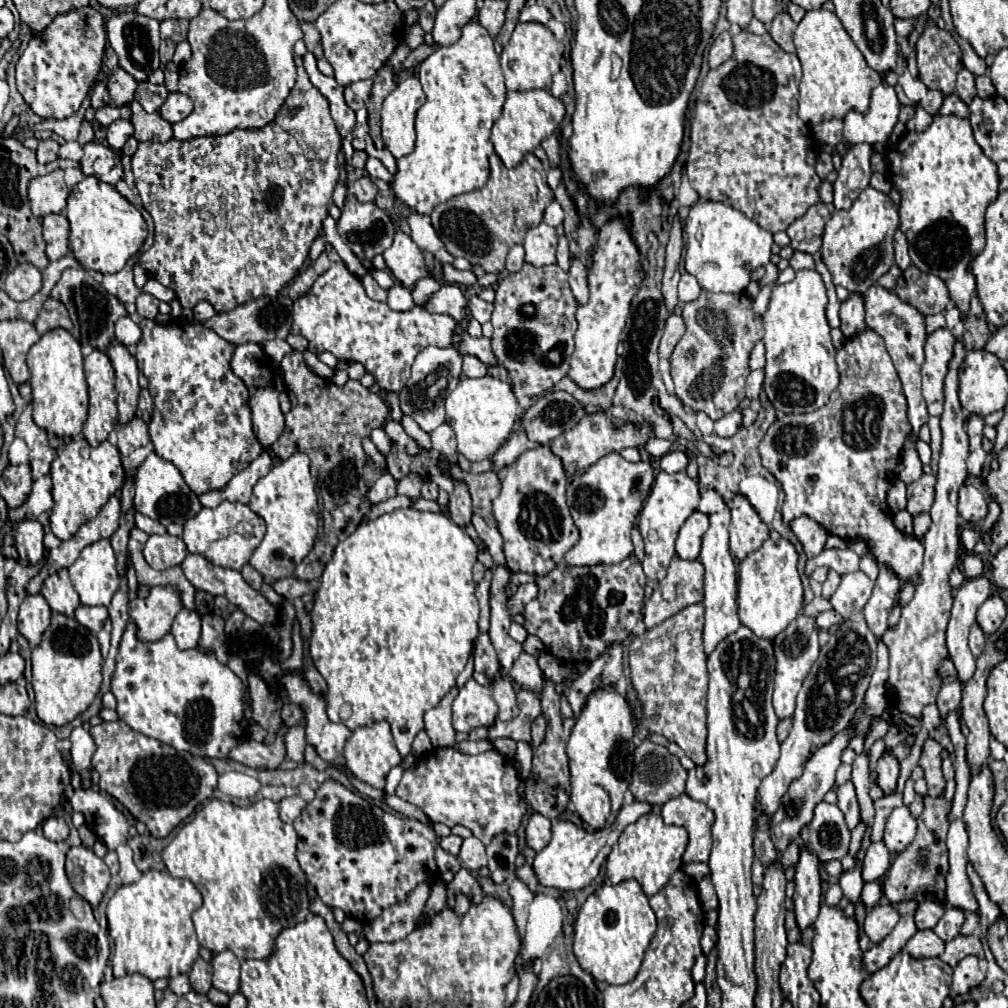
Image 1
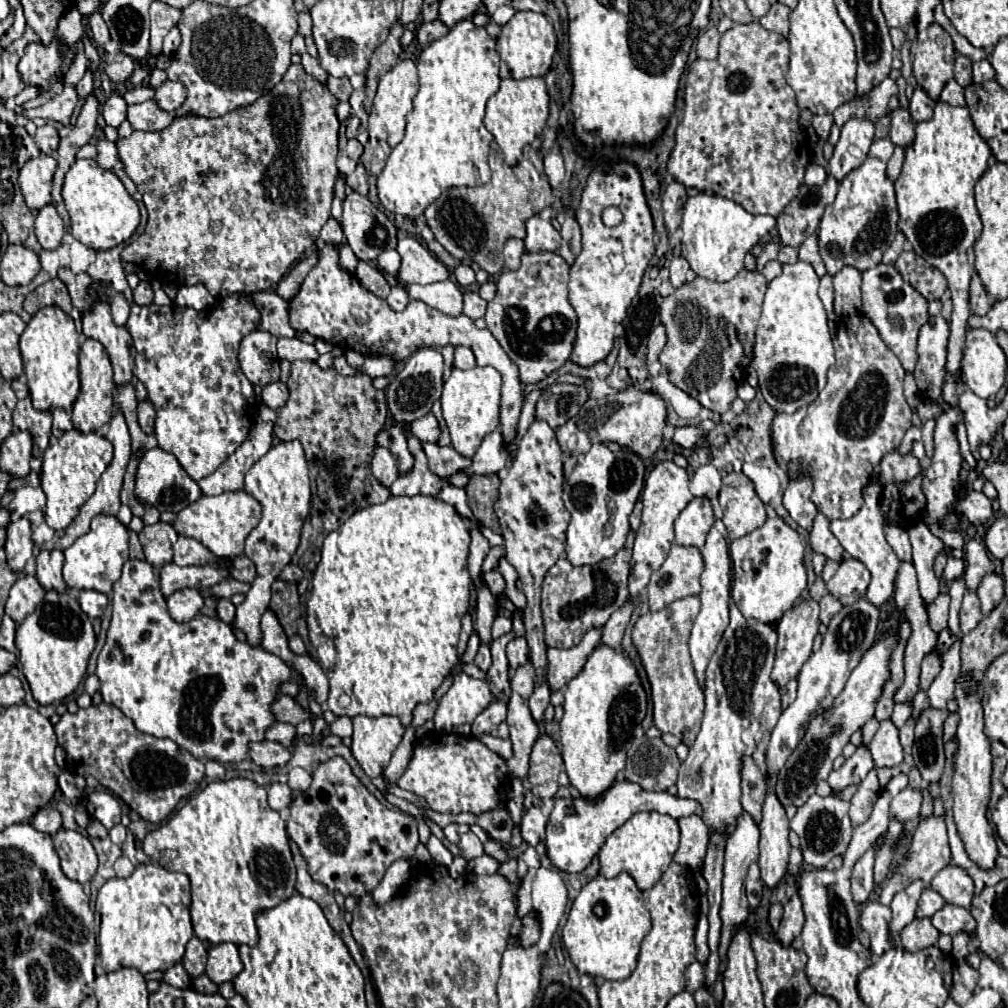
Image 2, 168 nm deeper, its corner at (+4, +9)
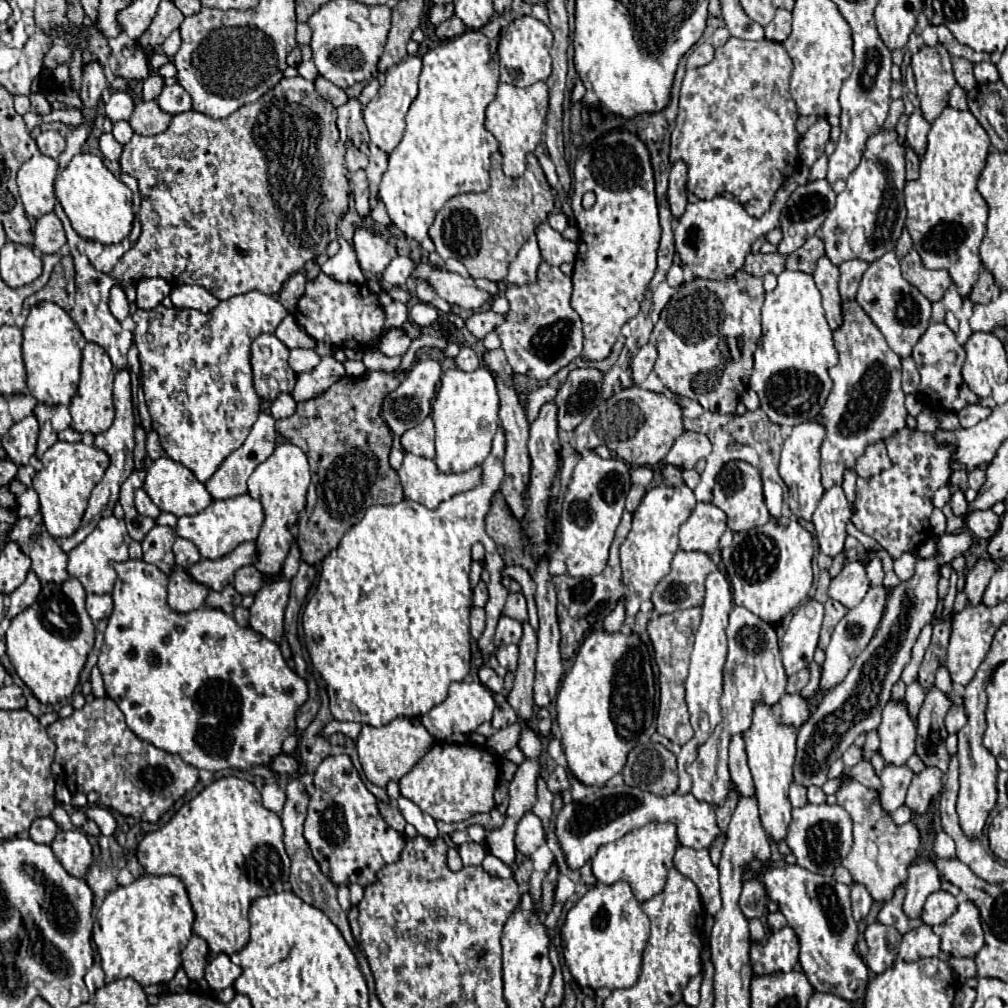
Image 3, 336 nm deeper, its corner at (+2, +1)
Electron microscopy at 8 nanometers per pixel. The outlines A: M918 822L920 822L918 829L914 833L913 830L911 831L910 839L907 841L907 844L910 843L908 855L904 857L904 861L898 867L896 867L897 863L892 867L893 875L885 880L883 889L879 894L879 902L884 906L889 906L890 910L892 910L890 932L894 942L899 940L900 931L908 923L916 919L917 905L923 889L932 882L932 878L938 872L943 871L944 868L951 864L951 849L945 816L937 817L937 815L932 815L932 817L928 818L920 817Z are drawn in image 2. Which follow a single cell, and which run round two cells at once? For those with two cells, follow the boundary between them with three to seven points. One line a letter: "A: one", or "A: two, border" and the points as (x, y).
A: two, border (927, 883), (920, 878), (913, 879), (892, 898), (890, 905)

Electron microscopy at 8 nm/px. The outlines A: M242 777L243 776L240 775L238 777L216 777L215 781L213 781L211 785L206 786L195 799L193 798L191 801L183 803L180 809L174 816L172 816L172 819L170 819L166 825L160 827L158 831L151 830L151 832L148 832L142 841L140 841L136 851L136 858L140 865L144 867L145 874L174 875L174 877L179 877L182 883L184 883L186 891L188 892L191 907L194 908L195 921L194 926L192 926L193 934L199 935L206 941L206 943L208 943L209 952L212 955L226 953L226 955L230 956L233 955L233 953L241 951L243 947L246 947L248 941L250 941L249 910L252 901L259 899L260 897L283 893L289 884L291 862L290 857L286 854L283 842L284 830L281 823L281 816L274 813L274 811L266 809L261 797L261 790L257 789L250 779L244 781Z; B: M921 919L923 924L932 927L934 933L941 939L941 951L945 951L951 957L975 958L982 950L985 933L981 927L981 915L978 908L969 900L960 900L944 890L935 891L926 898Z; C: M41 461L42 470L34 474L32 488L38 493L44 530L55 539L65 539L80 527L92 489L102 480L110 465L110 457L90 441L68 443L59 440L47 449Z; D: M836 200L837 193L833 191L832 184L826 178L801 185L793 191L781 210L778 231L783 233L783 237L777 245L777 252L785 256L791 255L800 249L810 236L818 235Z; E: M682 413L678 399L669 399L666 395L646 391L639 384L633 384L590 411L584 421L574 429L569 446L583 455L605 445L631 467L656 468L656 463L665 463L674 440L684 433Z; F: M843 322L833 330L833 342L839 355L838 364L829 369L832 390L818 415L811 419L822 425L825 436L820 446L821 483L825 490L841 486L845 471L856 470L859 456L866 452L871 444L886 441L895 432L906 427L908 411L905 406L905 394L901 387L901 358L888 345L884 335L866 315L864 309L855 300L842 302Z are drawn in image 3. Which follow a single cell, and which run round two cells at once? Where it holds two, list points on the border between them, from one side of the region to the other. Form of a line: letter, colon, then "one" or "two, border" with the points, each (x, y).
A: one
B: two, border (960, 900), (955, 910), (949, 916), (942, 922), (931, 926)
C: one
D: one
E: one
F: one

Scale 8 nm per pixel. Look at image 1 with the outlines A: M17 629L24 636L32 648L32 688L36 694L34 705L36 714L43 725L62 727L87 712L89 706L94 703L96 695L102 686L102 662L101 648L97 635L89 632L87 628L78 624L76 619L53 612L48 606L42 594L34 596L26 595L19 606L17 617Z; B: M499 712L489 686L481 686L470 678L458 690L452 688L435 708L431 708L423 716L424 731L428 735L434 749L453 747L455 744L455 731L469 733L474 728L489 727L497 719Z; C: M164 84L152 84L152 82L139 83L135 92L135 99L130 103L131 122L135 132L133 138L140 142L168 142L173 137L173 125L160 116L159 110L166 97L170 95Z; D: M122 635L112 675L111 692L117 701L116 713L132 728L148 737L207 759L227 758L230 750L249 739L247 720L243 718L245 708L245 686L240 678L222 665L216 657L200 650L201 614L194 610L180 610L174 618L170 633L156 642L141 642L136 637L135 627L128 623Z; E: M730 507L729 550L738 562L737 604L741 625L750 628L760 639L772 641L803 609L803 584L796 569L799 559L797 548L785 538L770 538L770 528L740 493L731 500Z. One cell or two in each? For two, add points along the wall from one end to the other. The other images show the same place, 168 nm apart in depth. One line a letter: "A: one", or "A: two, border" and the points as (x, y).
A: two, border (53, 612), (41, 641), (32, 649)
B: two, border (459, 690), (453, 698), (450, 707), (454, 731)
C: two, border (134, 99), (148, 112), (158, 112)
D: two, border (168, 633), (182, 650), (197, 647)
E: two, border (769, 537), (757, 549), (748, 553), (738, 562)

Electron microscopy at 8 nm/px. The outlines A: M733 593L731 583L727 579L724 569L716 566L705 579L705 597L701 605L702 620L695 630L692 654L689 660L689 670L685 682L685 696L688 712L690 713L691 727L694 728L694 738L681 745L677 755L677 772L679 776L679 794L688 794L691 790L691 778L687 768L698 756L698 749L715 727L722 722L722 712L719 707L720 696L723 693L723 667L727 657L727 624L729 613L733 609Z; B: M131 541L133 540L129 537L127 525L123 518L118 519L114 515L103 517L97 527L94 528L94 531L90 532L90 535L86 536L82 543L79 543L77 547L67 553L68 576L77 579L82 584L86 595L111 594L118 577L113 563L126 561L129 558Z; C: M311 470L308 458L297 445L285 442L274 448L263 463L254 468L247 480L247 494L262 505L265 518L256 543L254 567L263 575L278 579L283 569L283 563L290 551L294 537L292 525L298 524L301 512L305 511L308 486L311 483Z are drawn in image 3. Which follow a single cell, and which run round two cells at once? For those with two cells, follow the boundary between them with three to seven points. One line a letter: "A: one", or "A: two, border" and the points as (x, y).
A: one
B: one
C: one

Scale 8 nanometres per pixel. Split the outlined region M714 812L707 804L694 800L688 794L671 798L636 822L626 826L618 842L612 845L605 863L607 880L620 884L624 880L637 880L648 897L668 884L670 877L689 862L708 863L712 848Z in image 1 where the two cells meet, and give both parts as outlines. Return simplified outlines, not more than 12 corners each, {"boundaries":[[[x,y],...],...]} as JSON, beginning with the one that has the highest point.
{"boundaries":[[[684,793],[661,805],[688,831],[683,864],[708,863],[712,809]],[[658,809],[626,826],[607,880],[648,897],[683,867],[688,831]]]}

